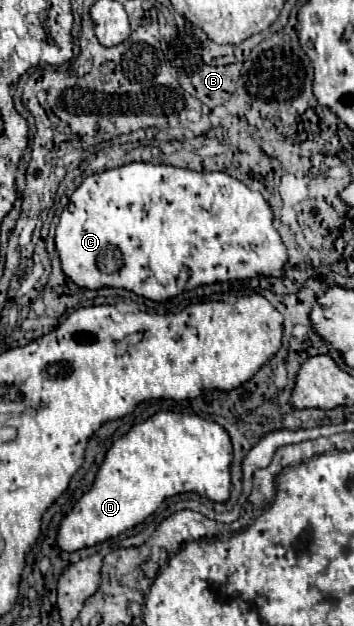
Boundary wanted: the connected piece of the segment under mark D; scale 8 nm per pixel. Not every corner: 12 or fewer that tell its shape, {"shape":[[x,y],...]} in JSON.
{"shape":[[159,412],[105,454],[61,520],[75,552],[141,524],[165,498],[227,502],[231,438]]}

